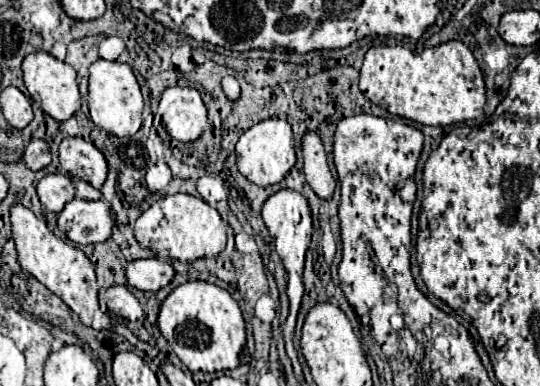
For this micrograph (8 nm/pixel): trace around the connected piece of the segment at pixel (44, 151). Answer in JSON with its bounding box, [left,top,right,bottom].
[24,139,50,171]

